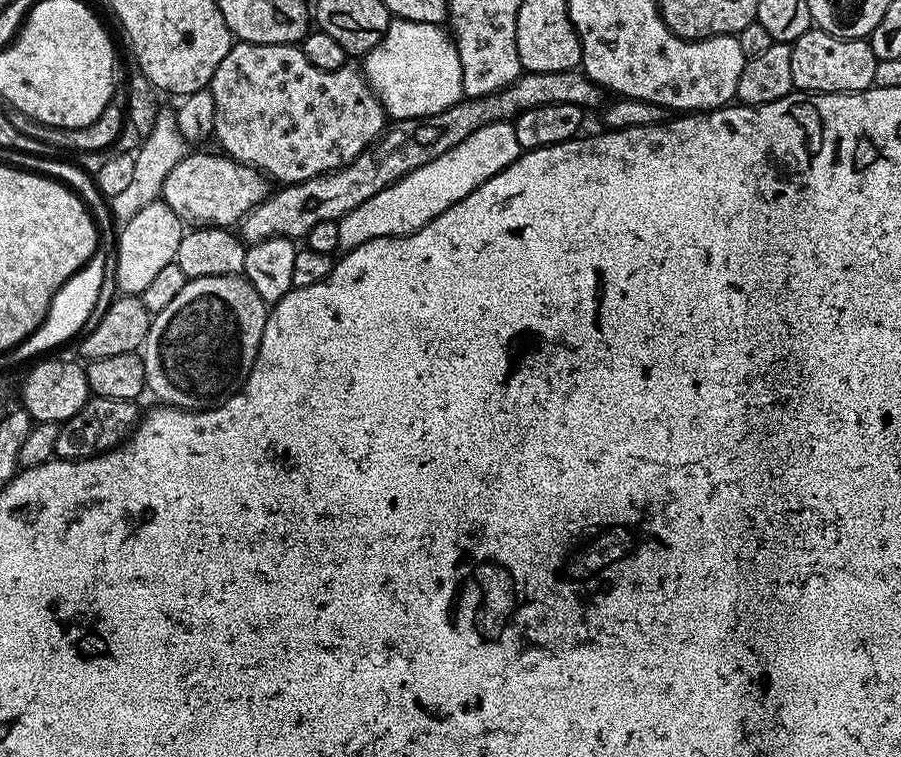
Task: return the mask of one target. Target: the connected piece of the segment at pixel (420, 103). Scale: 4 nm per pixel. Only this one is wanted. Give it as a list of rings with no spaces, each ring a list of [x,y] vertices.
[[[393,19],[382,42],[363,57],[362,71],[393,121],[442,114],[464,96],[455,39],[439,24]]]

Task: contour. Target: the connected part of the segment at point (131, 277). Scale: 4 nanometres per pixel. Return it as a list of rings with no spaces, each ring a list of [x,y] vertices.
[[[163,202],[150,206],[142,206],[134,218],[123,221],[122,227],[115,237],[114,248],[114,276],[119,291],[126,296],[139,296],[150,286],[150,282],[165,266],[176,263],[178,246],[182,243],[186,231],[184,221],[170,210]]]

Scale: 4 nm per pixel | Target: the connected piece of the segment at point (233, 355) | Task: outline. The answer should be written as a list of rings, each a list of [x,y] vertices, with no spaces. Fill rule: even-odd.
[[[243,275],[238,276],[211,276],[210,278],[194,278],[188,280],[186,286],[182,286],[182,291],[176,295],[170,302],[170,306],[166,306],[166,310],[155,313],[152,318],[152,325],[144,339],[142,349],[142,359],[144,361],[144,382],[149,393],[153,392],[157,396],[161,405],[169,408],[187,408],[189,410],[207,410],[216,407],[217,404],[223,404],[228,397],[240,391],[244,387],[244,380],[250,374],[250,370],[256,361],[256,355],[260,349],[262,342],[262,330],[266,330],[266,322],[268,321],[269,305],[258,294],[258,290],[254,290],[254,286],[250,286],[250,282],[244,279]]]

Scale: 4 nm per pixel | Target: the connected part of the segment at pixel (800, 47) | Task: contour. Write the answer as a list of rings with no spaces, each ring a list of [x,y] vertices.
[[[815,26],[792,41],[790,78],[793,89],[802,92],[864,92],[874,85],[877,58],[867,39],[847,40]]]

